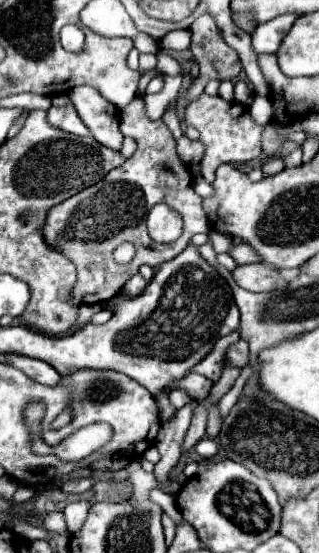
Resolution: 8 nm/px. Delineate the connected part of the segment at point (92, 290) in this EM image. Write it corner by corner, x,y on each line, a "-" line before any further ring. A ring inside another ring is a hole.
136,96
124,110
122,110
122,122
120,122
120,130
124,136
132,136
138,142
138,150
134,152
134,156
130,160
126,160
120,168
112,170
104,180
100,180
94,186
88,186
84,192
64,200
62,204
56,204
54,208
50,208
50,212
46,214
46,224
44,224
44,238
46,244
50,248
54,248
56,252
64,254
70,262
76,264
78,268
78,280
72,288
72,304
80,306
80,304
94,304
94,302
106,302
108,298
116,296
120,292
120,288
128,282
128,278
132,278
138,268
142,264
148,264
150,268
156,268
162,262
168,262
172,258
176,258
188,244
190,236
194,234
208,234
208,218
206,212
202,210
202,198
192,190
192,176
188,172
188,166
178,160
176,156
176,140
172,138
170,130
166,128
166,124
162,120
148,120
144,116
144,100
140,96
-
158,202
166,202
170,204
176,212
182,214
184,218
184,232
176,242
170,244
158,244
154,240
150,240
148,232
146,232
146,214
148,210
158,204
-
130,242
136,246
136,256
132,258
132,262
128,264
116,264
112,258
112,252
124,244

